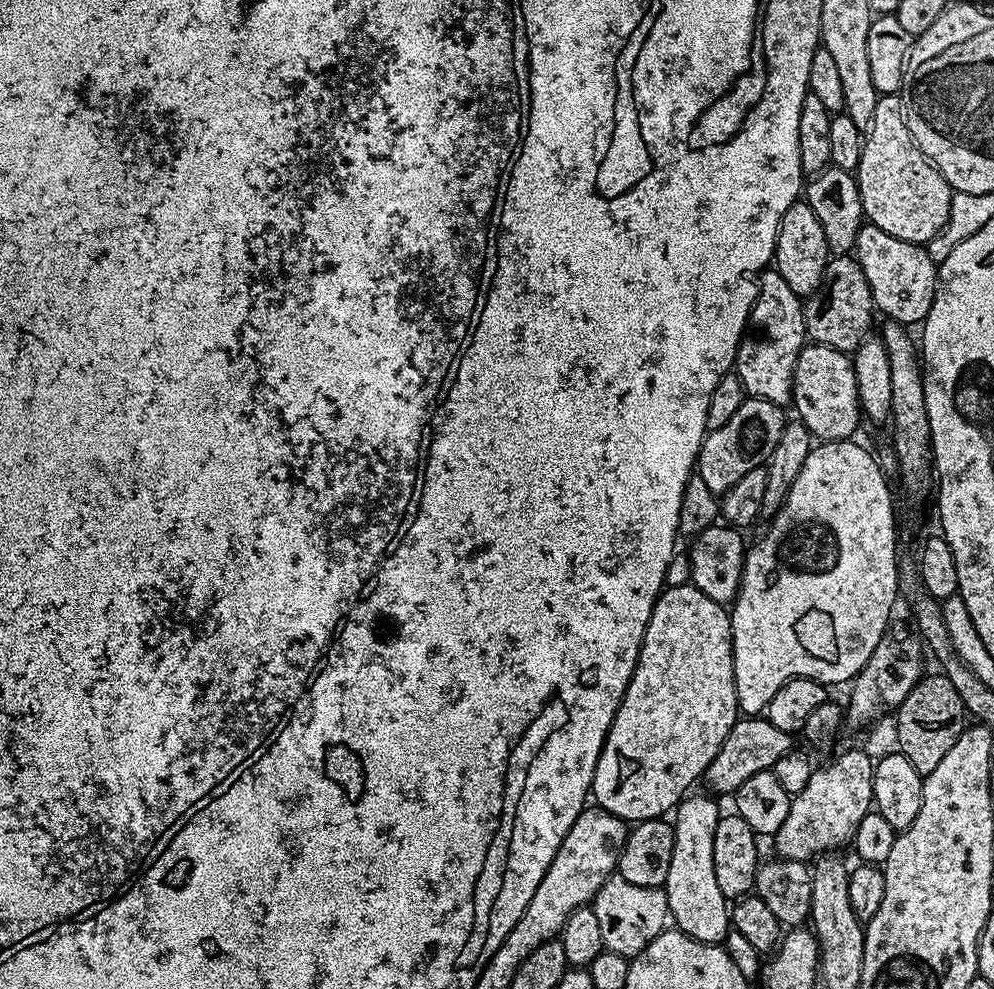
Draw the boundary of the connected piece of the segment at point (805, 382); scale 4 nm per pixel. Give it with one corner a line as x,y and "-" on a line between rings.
805,343
794,366
791,407
796,408
795,415
811,430
817,441
855,437
860,420
862,424
862,413
849,353
839,352
825,344

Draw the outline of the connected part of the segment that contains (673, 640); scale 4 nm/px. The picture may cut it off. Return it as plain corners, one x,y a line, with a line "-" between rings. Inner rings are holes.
689,582
673,588
665,587
656,597
656,608
650,614
650,622
646,626
646,634
642,638
640,656
636,660
636,669
626,686
626,694
621,698
618,710
614,714
614,722
610,726
608,736
600,751
600,757
592,779
591,799
598,802
599,807
607,808
610,814
621,818
660,818
665,815
664,808
671,809
674,802
681,799
682,794
689,791
688,784
703,777
704,770
710,766
713,755
720,744
726,742
729,728
736,725
738,709
736,707
736,683
734,682
734,658
730,655
730,612
706,594
696,591
696,585

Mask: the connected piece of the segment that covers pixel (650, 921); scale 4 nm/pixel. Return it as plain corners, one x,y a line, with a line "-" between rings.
618,872
613,873
603,884
592,907
601,925
605,949
629,960
639,956
651,940
665,931
669,919
668,899
663,889
635,886

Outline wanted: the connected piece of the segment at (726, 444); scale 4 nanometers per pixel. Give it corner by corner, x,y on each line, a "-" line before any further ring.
746,398
726,426
718,426
718,430
705,435
698,457
698,475
712,492
722,494
749,470
767,465
786,423
786,416
780,412
783,412
781,405

